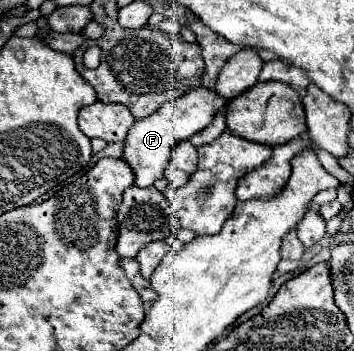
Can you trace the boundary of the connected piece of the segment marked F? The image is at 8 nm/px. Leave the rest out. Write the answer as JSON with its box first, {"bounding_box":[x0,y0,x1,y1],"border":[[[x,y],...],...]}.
{"bounding_box":[123,84,227,188],"border":[[[201,84],[201,86],[191,86],[179,100],[163,104],[155,114],[135,120],[135,124],[129,128],[129,138],[123,150],[123,158],[133,166],[135,184],[139,188],[149,188],[153,186],[155,180],[165,176],[165,166],[171,160],[173,146],[181,140],[189,140],[193,134],[203,130],[225,104],[227,100],[219,96],[213,86]]]}

